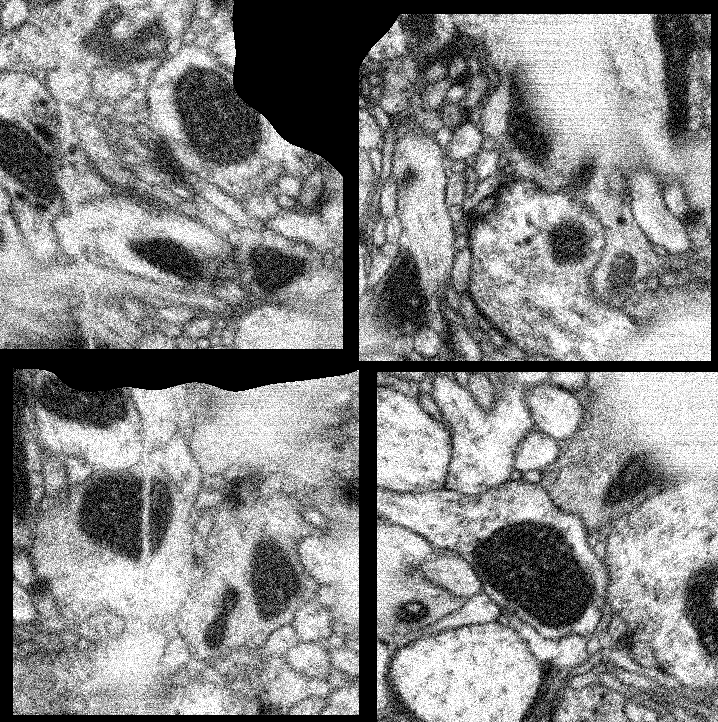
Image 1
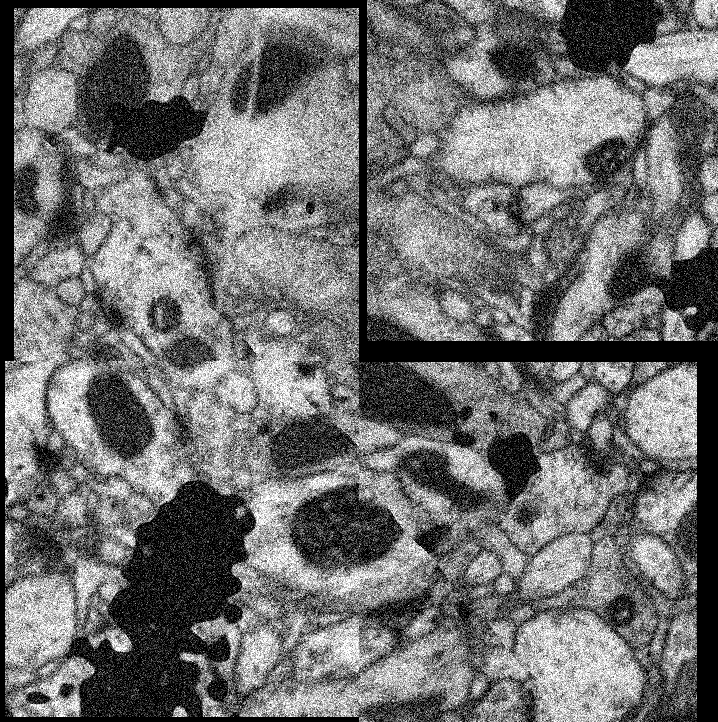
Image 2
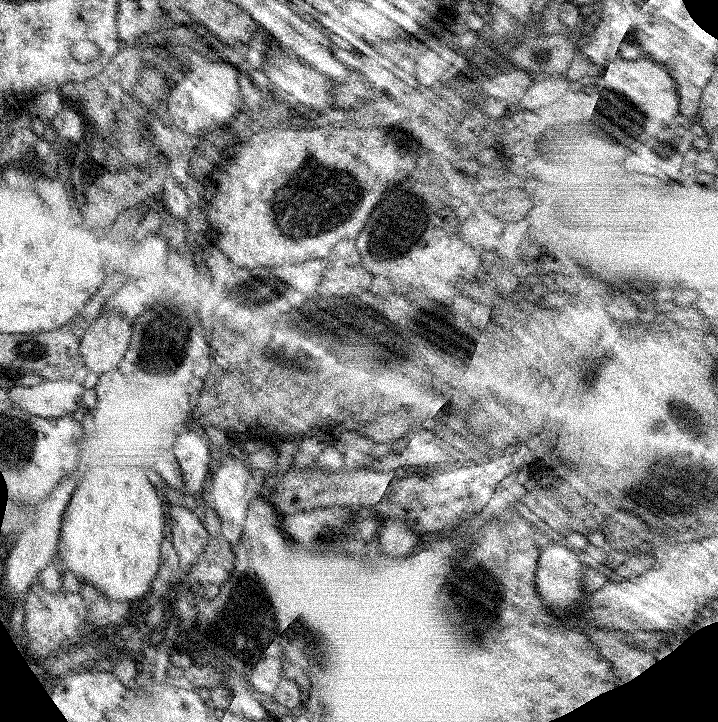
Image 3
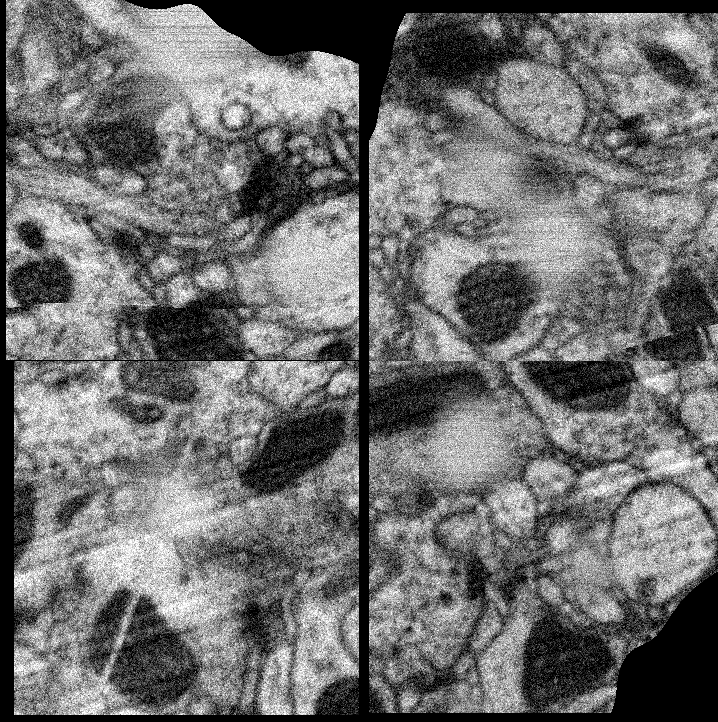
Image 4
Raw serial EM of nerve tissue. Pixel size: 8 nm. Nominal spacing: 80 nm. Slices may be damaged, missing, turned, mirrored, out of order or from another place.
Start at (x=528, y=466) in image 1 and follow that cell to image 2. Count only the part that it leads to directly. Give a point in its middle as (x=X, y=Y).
(x=580, y=413)

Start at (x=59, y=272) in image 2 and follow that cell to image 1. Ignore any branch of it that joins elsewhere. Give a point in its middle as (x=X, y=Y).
(x=311, y=659)

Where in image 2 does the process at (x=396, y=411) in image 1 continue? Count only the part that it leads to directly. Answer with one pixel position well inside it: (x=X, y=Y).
(x=688, y=413)

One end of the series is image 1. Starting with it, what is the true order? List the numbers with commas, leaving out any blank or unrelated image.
1, 4, 3, 2

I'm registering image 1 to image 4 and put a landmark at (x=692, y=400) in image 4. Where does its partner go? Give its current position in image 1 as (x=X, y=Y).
(x=407, y=560)

